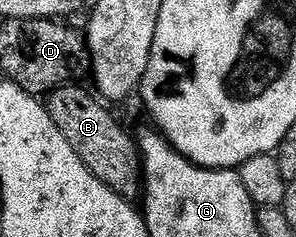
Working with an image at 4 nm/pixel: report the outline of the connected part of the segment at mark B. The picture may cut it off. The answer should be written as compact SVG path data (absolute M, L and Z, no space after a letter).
M66 84L63 88L56 88L46 97L47 113L53 118L53 122L57 122L57 130L65 134L65 142L69 142L69 146L77 150L81 162L89 166L94 176L105 182L105 186L109 186L118 196L132 202L138 201L143 186L143 173L136 141L127 137L118 118L107 109L110 107L98 95L88 92L79 84Z

